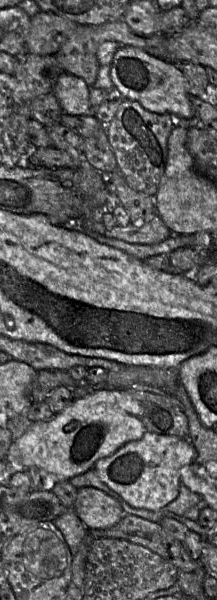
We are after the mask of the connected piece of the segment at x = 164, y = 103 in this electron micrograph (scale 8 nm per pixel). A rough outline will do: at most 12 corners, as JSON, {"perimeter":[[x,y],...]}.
{"perimeter":[[123,45],[110,78],[150,112],[191,119],[179,65]]}

